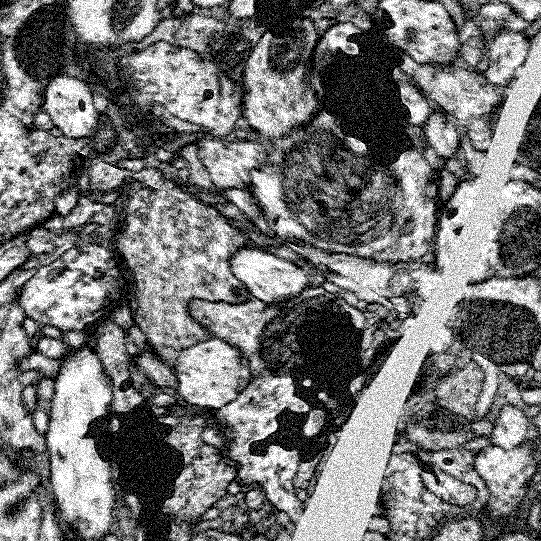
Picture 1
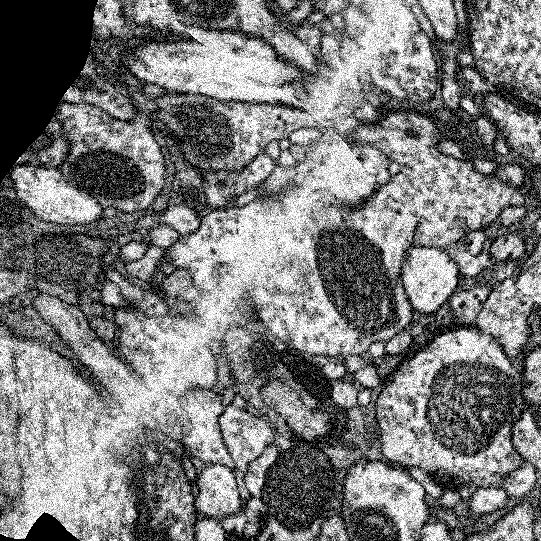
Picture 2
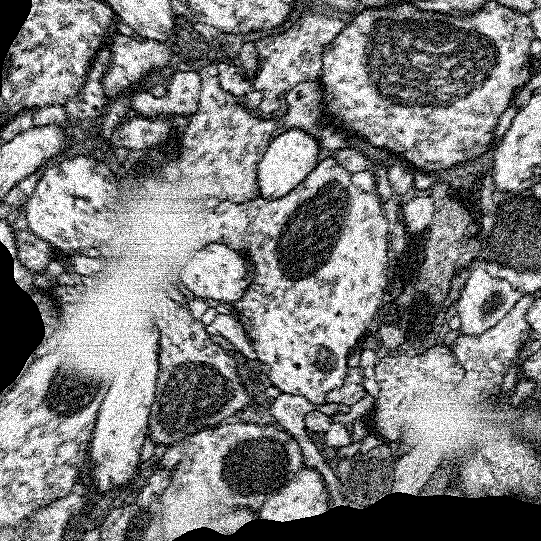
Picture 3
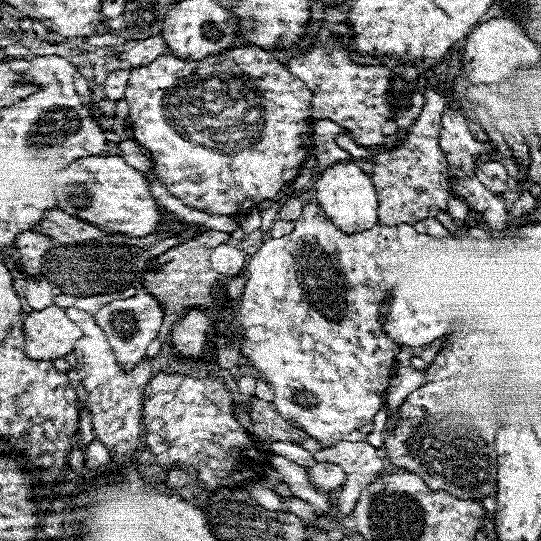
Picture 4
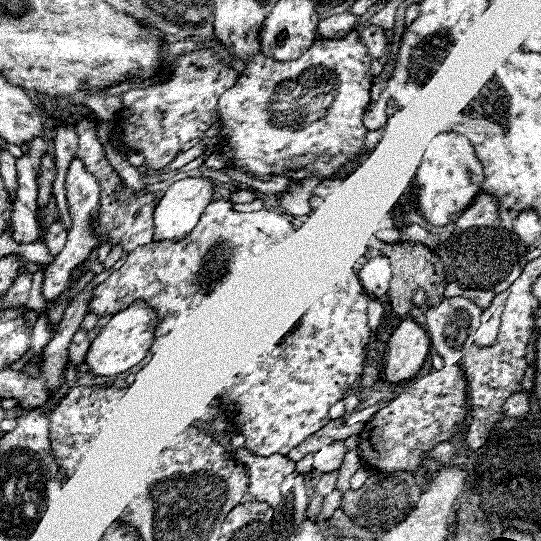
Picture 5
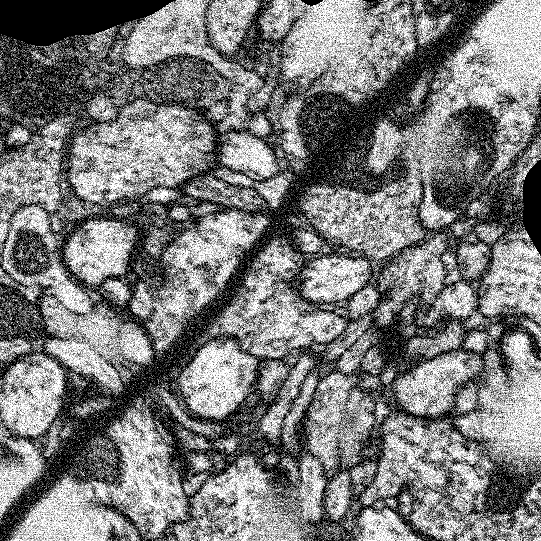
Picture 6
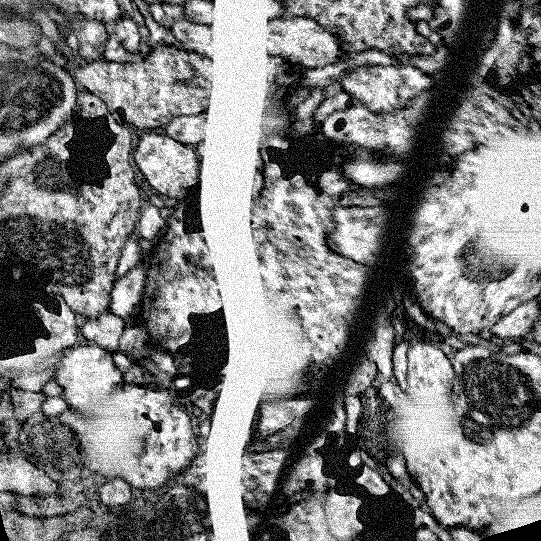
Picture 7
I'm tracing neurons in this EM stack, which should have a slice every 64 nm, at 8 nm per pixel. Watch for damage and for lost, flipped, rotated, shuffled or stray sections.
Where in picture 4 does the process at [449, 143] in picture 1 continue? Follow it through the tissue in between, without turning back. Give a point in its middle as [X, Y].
[114, 86]

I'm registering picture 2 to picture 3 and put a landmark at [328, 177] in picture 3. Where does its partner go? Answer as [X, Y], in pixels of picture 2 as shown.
[392, 313]

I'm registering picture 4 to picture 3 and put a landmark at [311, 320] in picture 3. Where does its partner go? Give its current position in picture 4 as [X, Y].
[315, 364]

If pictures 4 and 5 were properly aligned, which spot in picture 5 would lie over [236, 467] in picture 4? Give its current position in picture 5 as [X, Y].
[385, 445]

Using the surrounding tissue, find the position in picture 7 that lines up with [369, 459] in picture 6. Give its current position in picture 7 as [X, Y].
[395, 59]

